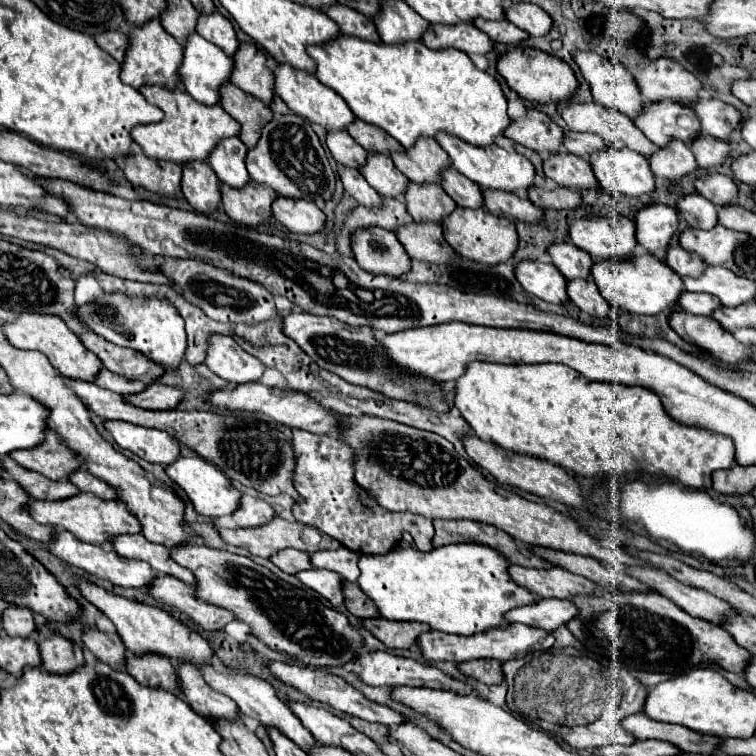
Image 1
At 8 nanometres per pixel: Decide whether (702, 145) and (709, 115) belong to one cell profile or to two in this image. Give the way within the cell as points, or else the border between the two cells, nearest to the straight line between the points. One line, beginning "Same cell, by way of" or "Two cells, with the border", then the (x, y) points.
Two cells, with the border (700, 133), (708, 134), (709, 136), (716, 138), (717, 140), (724, 140)

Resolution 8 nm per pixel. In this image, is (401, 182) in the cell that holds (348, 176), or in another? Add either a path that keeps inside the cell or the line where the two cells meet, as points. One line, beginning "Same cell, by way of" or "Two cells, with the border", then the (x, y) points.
Two cells, with the border (360, 170), (361, 174), (365, 177), (365, 180), (367, 180), (367, 182), (369, 183), (369, 186), (371, 186), (371, 188), (374, 188), (382, 197)

